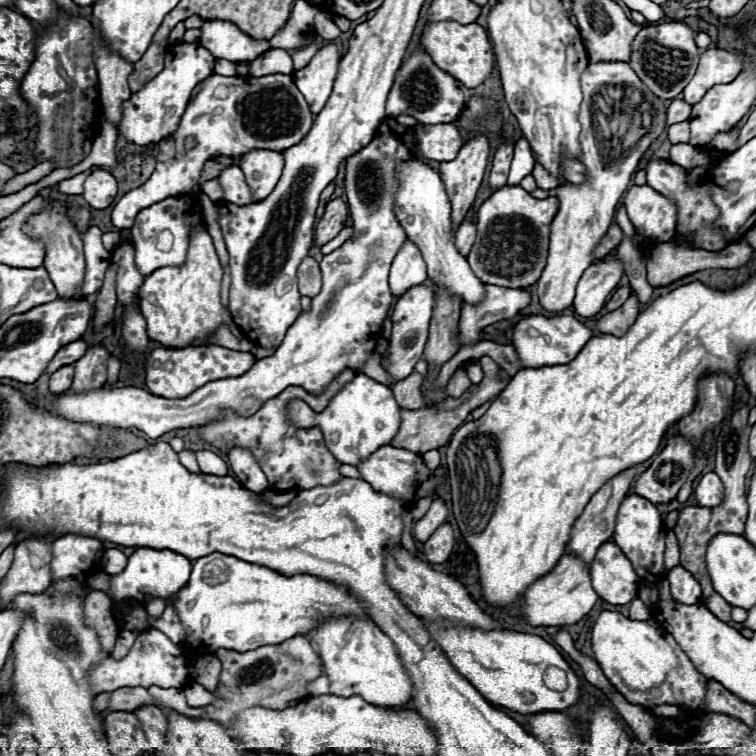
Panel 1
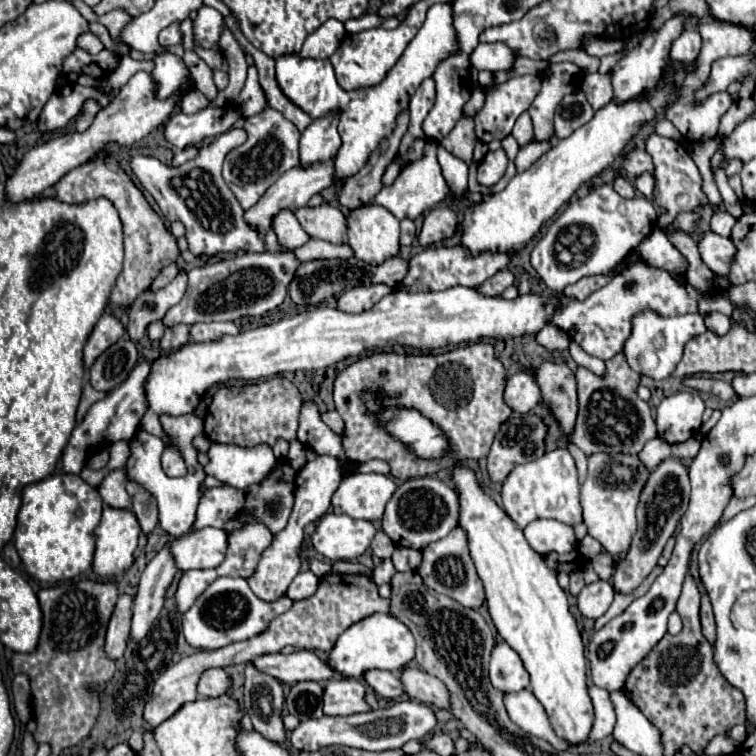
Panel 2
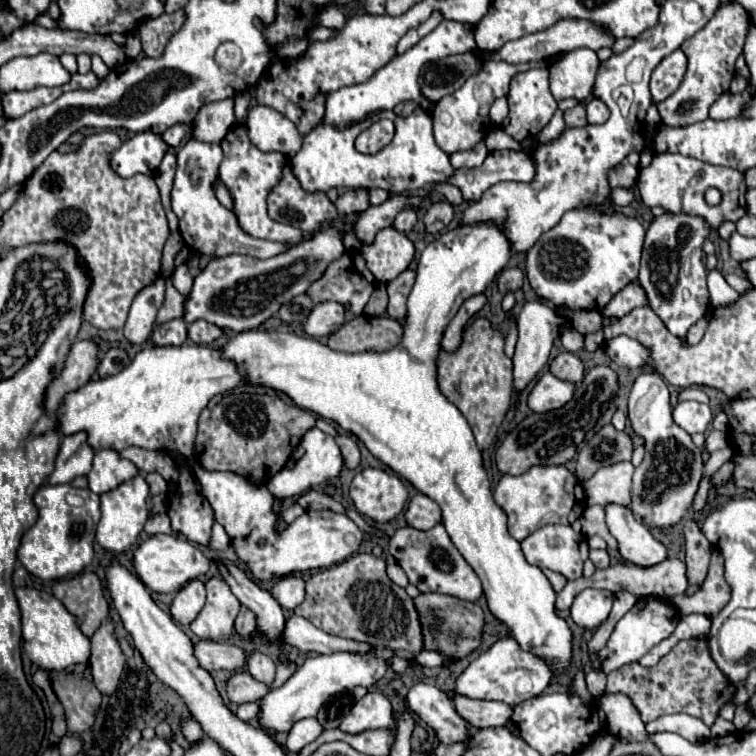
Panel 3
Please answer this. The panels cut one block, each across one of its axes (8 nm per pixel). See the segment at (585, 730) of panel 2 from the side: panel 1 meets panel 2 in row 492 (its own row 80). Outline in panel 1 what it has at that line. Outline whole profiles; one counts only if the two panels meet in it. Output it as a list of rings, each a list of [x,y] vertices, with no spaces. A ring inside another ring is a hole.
[[[438,22],[438,24],[426,26],[420,38],[420,44],[434,58],[436,66],[440,66],[444,72],[450,72],[466,88],[476,88],[484,80],[488,80],[494,70],[494,50],[492,50],[490,40],[486,42],[486,38],[488,34],[476,22],[466,24],[466,26],[458,22]]]

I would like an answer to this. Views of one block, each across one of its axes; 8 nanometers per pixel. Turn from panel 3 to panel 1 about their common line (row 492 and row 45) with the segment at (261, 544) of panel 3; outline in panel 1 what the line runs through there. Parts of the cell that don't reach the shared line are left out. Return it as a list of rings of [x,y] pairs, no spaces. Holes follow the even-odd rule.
[[[206,20],[202,24],[200,44],[208,48],[214,58],[232,62],[250,62],[270,50],[268,40],[250,38],[248,34],[240,32],[236,24],[228,24],[226,20]]]

